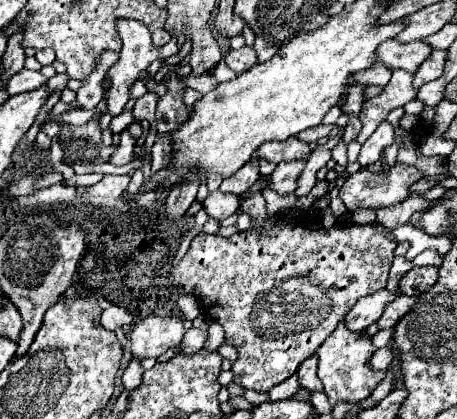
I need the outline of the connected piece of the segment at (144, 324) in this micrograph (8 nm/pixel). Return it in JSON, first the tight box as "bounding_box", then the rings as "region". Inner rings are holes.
{"bounding_box":[131,316,185,358],"region":[[[149,316],[135,324],[131,332],[131,350],[135,358],[161,356],[169,348],[177,348],[183,340],[185,324],[175,316]]]}

